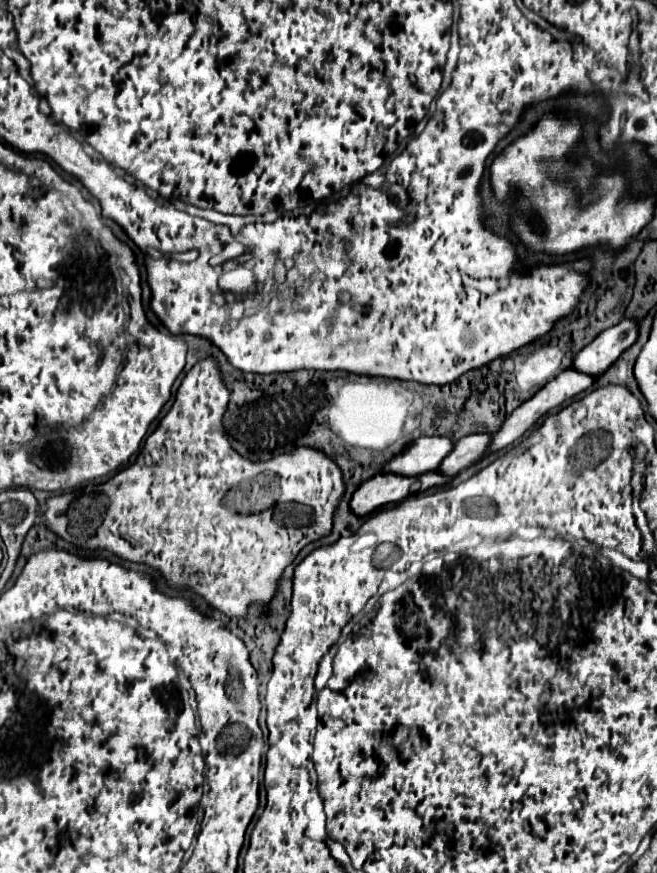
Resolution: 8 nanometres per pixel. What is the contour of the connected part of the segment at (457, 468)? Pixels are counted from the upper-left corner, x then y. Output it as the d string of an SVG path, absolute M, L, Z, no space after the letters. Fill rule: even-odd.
M469 434L469 436L463 436L457 442L457 448L453 448L453 452L445 458L445 464L441 464L439 472L445 472L449 476L459 474L461 470L465 470L471 464L479 462L485 456L485 452L489 450L491 442L493 442L493 434Z

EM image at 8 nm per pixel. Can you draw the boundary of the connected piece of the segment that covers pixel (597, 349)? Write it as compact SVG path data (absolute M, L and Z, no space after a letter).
M623 316L619 324L603 330L589 346L585 346L573 360L573 368L591 376L603 374L623 350L627 350L639 336L639 322Z

